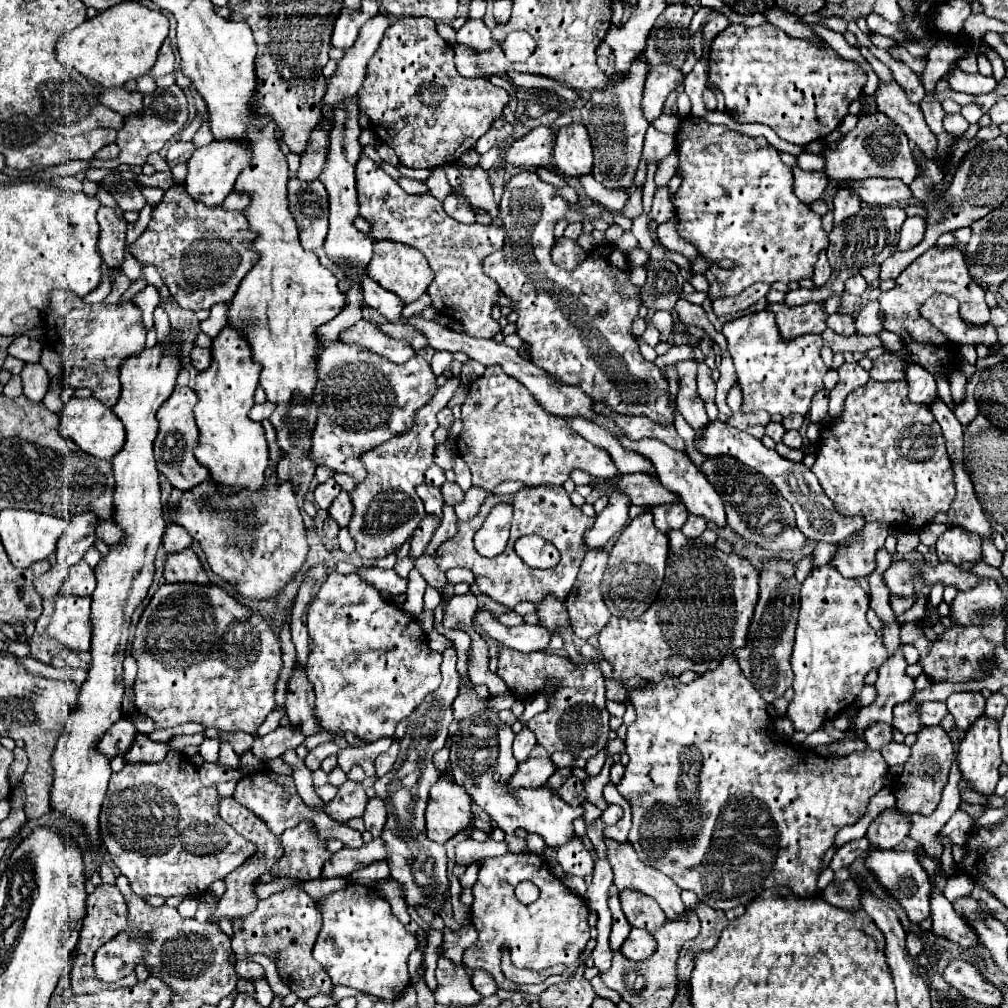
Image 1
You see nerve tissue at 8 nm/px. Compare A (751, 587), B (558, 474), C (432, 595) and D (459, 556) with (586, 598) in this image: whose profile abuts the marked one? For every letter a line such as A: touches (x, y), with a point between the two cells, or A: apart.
A: touches (604, 626)
B: apart
C: apart
D: touches (577, 575)

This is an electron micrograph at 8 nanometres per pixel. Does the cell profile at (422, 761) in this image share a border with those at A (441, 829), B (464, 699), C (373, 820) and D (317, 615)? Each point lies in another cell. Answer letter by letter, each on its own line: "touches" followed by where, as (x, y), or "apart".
A: touches (424, 815)
B: touches (452, 704)
C: touches (387, 814)
D: touches (432, 690)

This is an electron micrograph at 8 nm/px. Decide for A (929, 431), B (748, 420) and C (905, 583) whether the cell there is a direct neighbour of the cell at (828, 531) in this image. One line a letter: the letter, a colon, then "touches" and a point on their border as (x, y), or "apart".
A: touches (831, 499)
B: touches (743, 431)
C: apart

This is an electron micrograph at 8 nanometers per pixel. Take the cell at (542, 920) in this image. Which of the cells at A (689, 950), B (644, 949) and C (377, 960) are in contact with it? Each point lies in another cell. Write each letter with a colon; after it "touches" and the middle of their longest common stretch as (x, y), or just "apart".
A: apart
B: apart
C: apart

